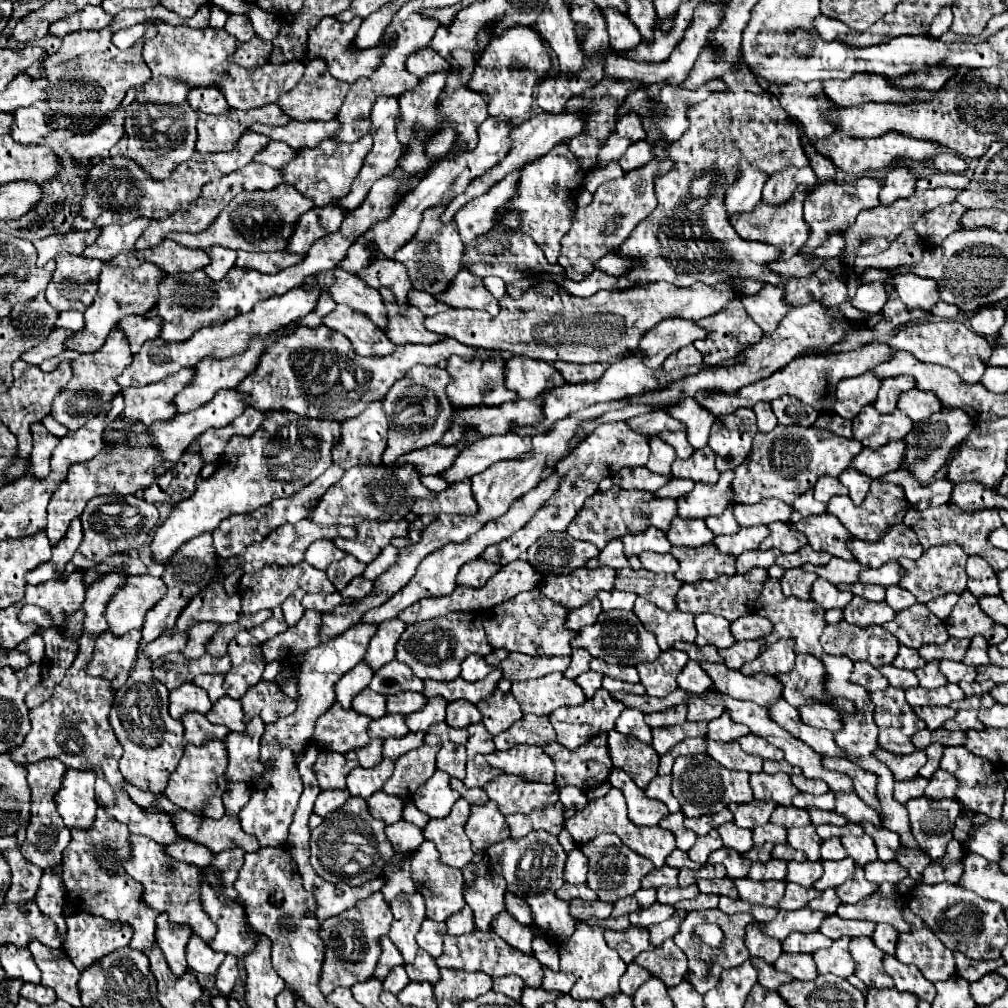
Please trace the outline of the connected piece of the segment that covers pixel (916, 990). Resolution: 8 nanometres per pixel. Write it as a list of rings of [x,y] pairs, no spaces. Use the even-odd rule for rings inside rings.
[[[886,955],[884,957],[884,969],[894,979],[894,985],[900,991],[910,991],[910,993],[918,995],[918,999],[926,999],[928,1003],[934,1001],[936,989],[928,979],[924,979],[924,975],[918,971],[918,967],[902,965],[896,957]]]

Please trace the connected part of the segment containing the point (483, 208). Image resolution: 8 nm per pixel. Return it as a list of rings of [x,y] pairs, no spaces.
[[[520,169],[506,175],[486,195],[472,199],[456,213],[454,219],[458,223],[458,231],[464,243],[470,243],[474,237],[490,231],[490,227],[494,227],[496,213],[504,209],[508,211],[506,223],[510,223],[510,227],[518,227],[518,211],[510,211],[510,199],[516,195],[518,179]]]

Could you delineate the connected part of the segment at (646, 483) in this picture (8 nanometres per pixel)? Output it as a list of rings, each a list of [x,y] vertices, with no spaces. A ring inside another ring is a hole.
[[[626,467],[618,471],[618,475],[612,477],[616,485],[624,489],[648,489],[648,491],[658,491],[666,481],[672,479],[672,475],[654,475],[654,471],[646,467]]]

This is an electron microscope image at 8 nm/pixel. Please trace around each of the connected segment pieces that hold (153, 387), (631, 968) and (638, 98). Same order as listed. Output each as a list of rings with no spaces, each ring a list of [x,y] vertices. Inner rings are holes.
[[[194,369],[178,371],[158,383],[150,383],[146,387],[130,387],[122,389],[122,397],[126,403],[122,421],[132,425],[142,421],[144,425],[152,425],[154,421],[166,421],[176,415],[176,407],[172,399],[182,387],[186,387],[194,379]]]
[[[630,963],[628,965],[628,969],[626,969],[626,973],[622,975],[622,979],[620,979],[620,991],[624,993],[624,995],[634,995],[636,993],[636,989],[642,985],[642,983],[646,983],[650,979],[650,973],[646,971],[646,969],[642,969],[640,965],[636,965],[636,963]]]
[[[710,81],[706,85],[702,85],[700,89],[694,89],[694,91],[688,91],[688,89],[682,89],[682,87],[674,87],[674,85],[664,85],[658,101],[650,101],[646,97],[646,89],[638,89],[638,91],[632,91],[628,95],[628,99],[622,103],[620,111],[618,111],[618,117],[628,113],[628,111],[638,111],[640,117],[642,117],[642,123],[644,123],[644,129],[648,133],[648,143],[654,143],[658,139],[658,131],[666,137],[666,141],[676,141],[686,129],[688,129],[688,119],[686,119],[686,109],[702,99],[706,99],[710,93],[718,93],[718,91],[724,91],[726,85],[722,81]],[[654,115],[654,117],[650,117]]]

